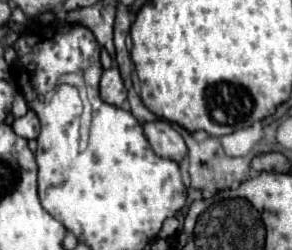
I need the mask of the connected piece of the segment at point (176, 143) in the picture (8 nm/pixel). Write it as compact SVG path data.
M157 120L157 122L145 124L145 136L157 156L175 160L177 164L183 162L187 154L187 146L183 142L183 136L169 122Z

